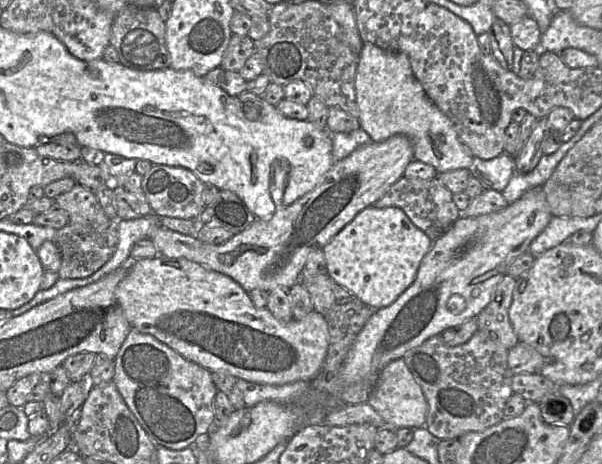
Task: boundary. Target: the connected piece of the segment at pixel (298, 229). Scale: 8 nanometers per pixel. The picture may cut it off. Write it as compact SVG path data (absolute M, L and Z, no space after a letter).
M402 134L394 135L382 142L371 142L354 150L349 156L334 162L318 184L291 205L279 208L269 219L256 219L248 228L234 234L227 242L219 245L205 243L197 237L158 227L149 238L158 255L166 258L186 258L237 282L246 292L254 289L271 291L276 288L289 290L300 282L308 255L323 247L363 209L373 205L389 188L400 179L407 165L414 159L410 139Z

